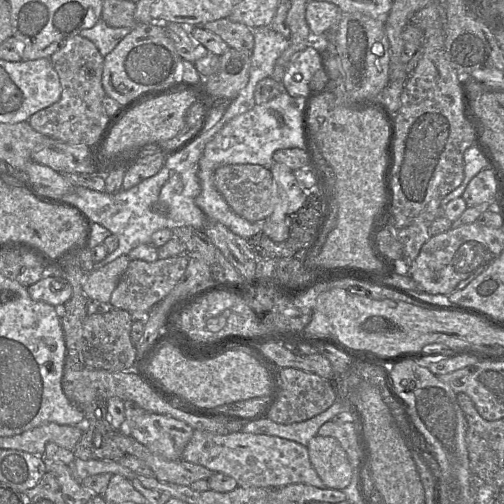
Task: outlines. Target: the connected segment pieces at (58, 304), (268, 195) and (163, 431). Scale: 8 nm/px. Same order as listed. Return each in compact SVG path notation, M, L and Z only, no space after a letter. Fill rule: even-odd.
M43 277L27 288L34 301L44 302L57 308L62 308L72 296L71 285L64 277Z
M228 164L214 172L214 185L230 208L250 222L266 219L277 204L277 191L269 168L256 164Z
M146 412L139 417L131 436L154 454L170 461L182 460L182 454L194 429L170 416Z

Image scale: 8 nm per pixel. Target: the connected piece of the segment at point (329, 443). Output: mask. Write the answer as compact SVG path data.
M316 435L307 448L311 465L325 488L343 490L350 484L353 468L337 439Z

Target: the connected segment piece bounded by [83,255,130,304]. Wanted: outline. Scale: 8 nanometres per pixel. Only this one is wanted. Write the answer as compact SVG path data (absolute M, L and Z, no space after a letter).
M121 255L100 268L86 272L83 277L83 290L88 298L92 302L110 304L111 295L129 262L128 255Z

